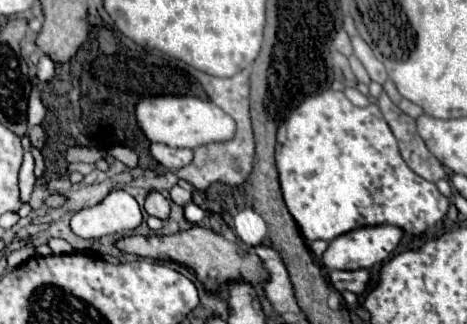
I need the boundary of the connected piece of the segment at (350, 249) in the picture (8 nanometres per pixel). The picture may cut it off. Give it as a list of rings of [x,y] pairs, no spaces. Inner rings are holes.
[[[372,225],[348,231],[330,241],[322,265],[326,269],[366,269],[388,259],[404,231],[396,225]]]

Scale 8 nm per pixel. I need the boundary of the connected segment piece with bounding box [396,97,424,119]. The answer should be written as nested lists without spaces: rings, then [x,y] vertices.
[[[400,97],[400,101],[398,101],[396,105],[398,105],[406,115],[410,115],[410,117],[414,117],[414,119],[416,119],[416,117],[420,117],[420,115],[424,113],[424,111],[422,111],[422,107],[418,107],[416,103],[412,103],[412,101],[404,99],[404,97]]]

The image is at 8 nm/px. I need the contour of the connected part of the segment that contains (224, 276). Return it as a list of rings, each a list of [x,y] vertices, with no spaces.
[[[192,225],[188,231],[178,231],[174,235],[164,235],[164,237],[128,235],[118,239],[116,247],[124,253],[134,253],[140,257],[150,257],[160,261],[166,259],[166,261],[176,261],[180,265],[186,265],[210,291],[218,291],[220,285],[224,285],[230,279],[244,279],[260,289],[260,283],[266,279],[266,269],[262,267],[262,261],[256,255],[242,251],[236,243],[200,225]]]

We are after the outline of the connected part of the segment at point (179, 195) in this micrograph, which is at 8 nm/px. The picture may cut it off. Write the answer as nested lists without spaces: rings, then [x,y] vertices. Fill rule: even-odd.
[[[174,185],[174,187],[170,189],[170,197],[172,197],[172,201],[174,201],[176,205],[184,207],[184,205],[192,199],[192,193],[190,193],[190,191],[186,191],[186,189],[182,189],[180,185]]]

